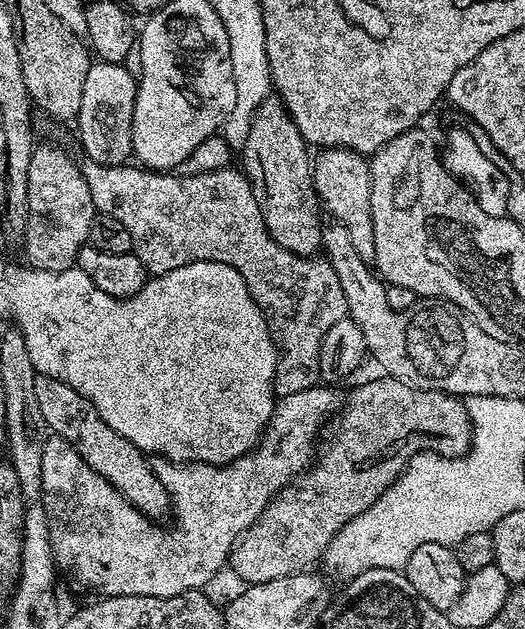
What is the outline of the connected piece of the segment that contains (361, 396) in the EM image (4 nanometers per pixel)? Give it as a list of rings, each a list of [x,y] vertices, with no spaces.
[[[379,376],[373,382],[364,382],[361,386],[353,388],[349,394],[343,399],[342,405],[335,415],[336,423],[332,426],[332,443],[328,447],[323,447],[322,453],[319,455],[318,461],[307,472],[299,475],[295,480],[283,486],[270,500],[270,504],[258,516],[258,520],[245,534],[240,535],[240,539],[236,542],[230,555],[230,570],[241,578],[241,583],[251,584],[254,582],[269,582],[270,580],[278,580],[282,576],[290,576],[298,574],[309,569],[311,562],[319,563],[324,557],[324,550],[330,544],[330,540],[334,540],[334,536],[344,525],[350,520],[354,520],[354,516],[358,516],[362,512],[366,512],[366,508],[370,508],[370,504],[374,504],[374,500],[378,500],[378,496],[382,496],[382,492],[386,492],[386,488],[390,488],[390,484],[394,484],[394,480],[401,474],[408,465],[408,461],[416,454],[431,452],[434,454],[442,454],[445,456],[463,456],[467,454],[469,446],[472,445],[472,421],[468,415],[468,407],[457,395],[444,394],[441,390],[423,390],[422,388],[414,388],[410,384],[400,382],[396,378],[387,376]]]

